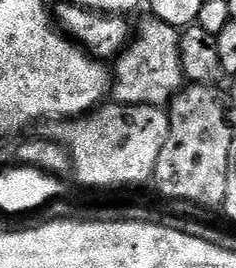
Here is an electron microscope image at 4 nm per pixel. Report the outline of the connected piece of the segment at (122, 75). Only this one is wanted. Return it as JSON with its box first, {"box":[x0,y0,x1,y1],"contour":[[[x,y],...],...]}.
{"box":[113,16,185,107],"contour":[[[147,16],[134,31],[126,47],[114,59],[113,98],[125,106],[166,107],[171,99],[183,89],[185,79],[181,68],[179,51],[180,31],[165,24],[160,18]]]}

